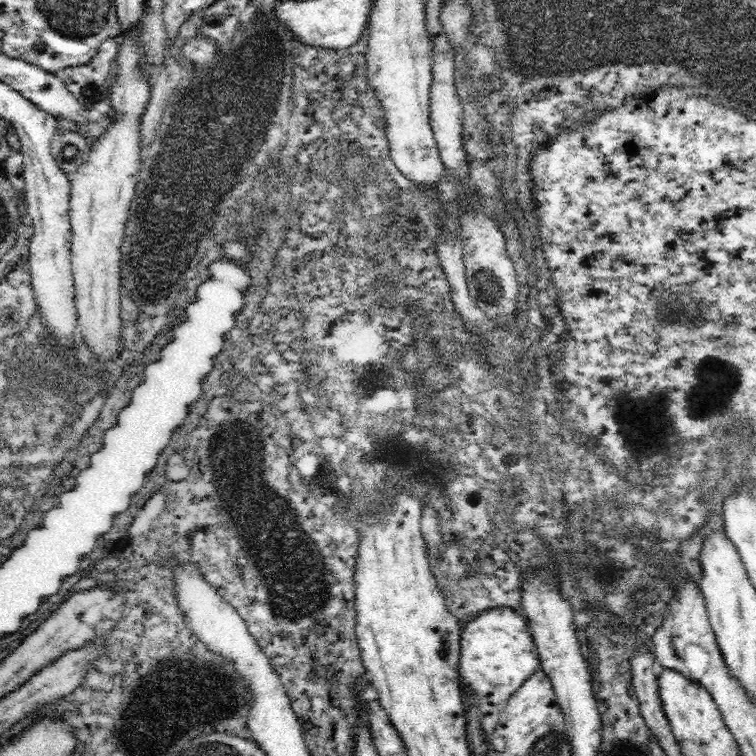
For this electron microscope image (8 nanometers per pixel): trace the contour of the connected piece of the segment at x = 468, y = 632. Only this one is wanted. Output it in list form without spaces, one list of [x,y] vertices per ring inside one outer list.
[[[509,607],[488,609],[469,621],[461,632],[458,676],[469,686],[486,740],[490,739],[508,699],[532,676],[541,660],[525,615]]]

